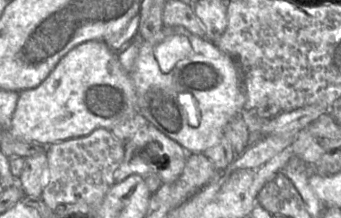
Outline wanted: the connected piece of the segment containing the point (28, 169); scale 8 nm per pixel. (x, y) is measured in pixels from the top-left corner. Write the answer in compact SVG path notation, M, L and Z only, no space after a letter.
M46 151L24 159L22 172L16 183L27 198L39 198L47 184L49 168Z

